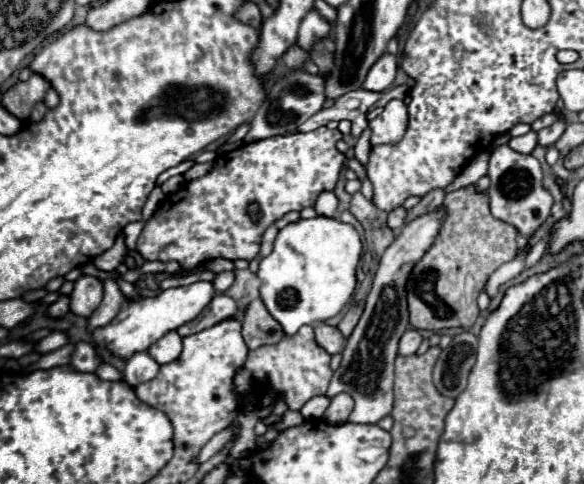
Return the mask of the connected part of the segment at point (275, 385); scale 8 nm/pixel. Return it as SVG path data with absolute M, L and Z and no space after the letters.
M305 325L293 337L285 335L275 345L263 345L257 351L249 351L245 365L237 369L237 375L233 379L237 401L241 405L243 399L251 395L251 379L255 379L261 395L273 395L275 399L283 397L289 409L299 411L311 397L325 395L329 381L333 377L329 361L331 361L331 355L323 347L317 345L313 327Z

